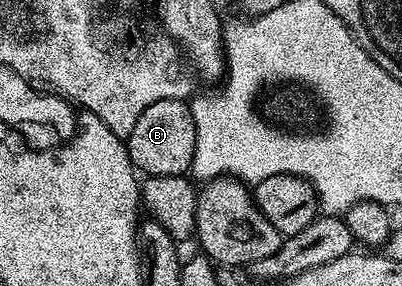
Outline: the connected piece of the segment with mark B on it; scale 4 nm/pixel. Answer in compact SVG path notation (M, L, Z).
M177 96L157 99L146 108L143 116L135 120L127 139L129 158L142 175L175 176L190 173L195 156L195 120L188 101L180 102Z

